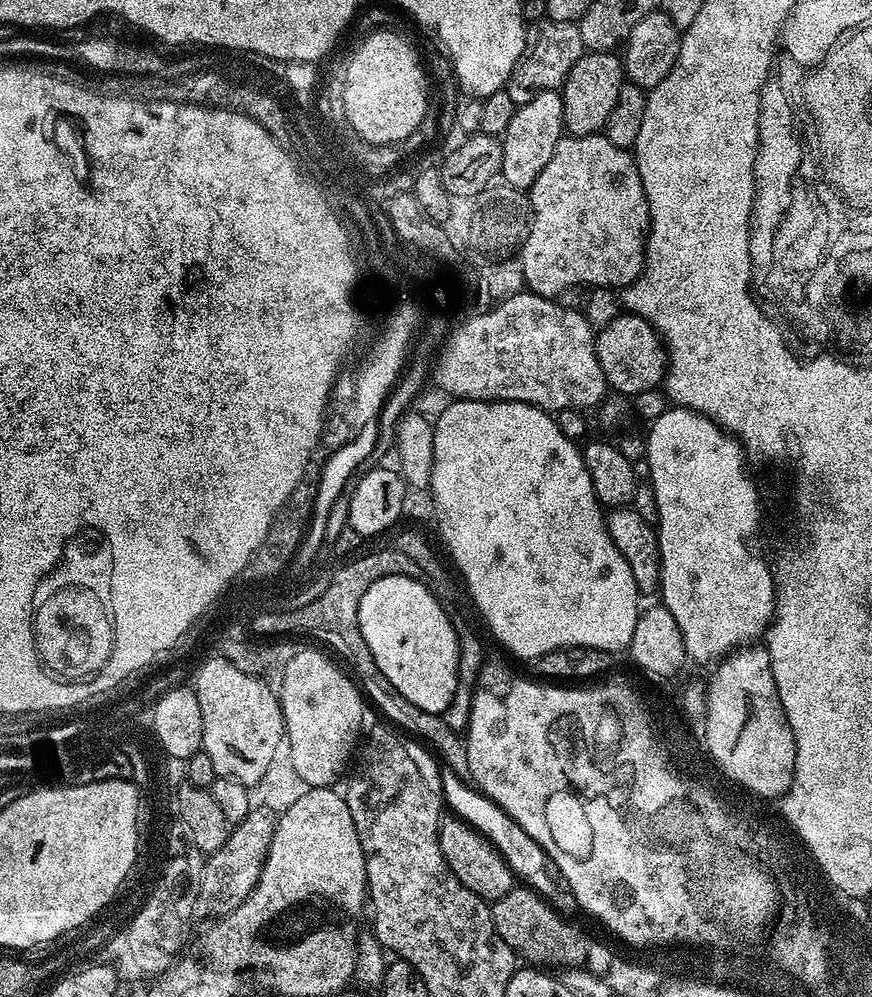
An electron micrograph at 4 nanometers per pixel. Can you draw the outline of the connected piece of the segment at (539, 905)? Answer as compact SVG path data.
M513 886L510 894L491 905L498 934L512 947L521 961L532 966L553 964L556 970L567 970L585 963L588 944L554 909L549 901L528 886Z

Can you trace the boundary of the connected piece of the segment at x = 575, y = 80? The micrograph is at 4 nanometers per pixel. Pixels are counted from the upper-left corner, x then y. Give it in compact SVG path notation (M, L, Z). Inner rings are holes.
M589 52L574 62L574 70L566 78L564 98L564 130L569 136L595 136L603 133L604 123L618 102L618 90L626 83L624 65L619 55L612 52Z

